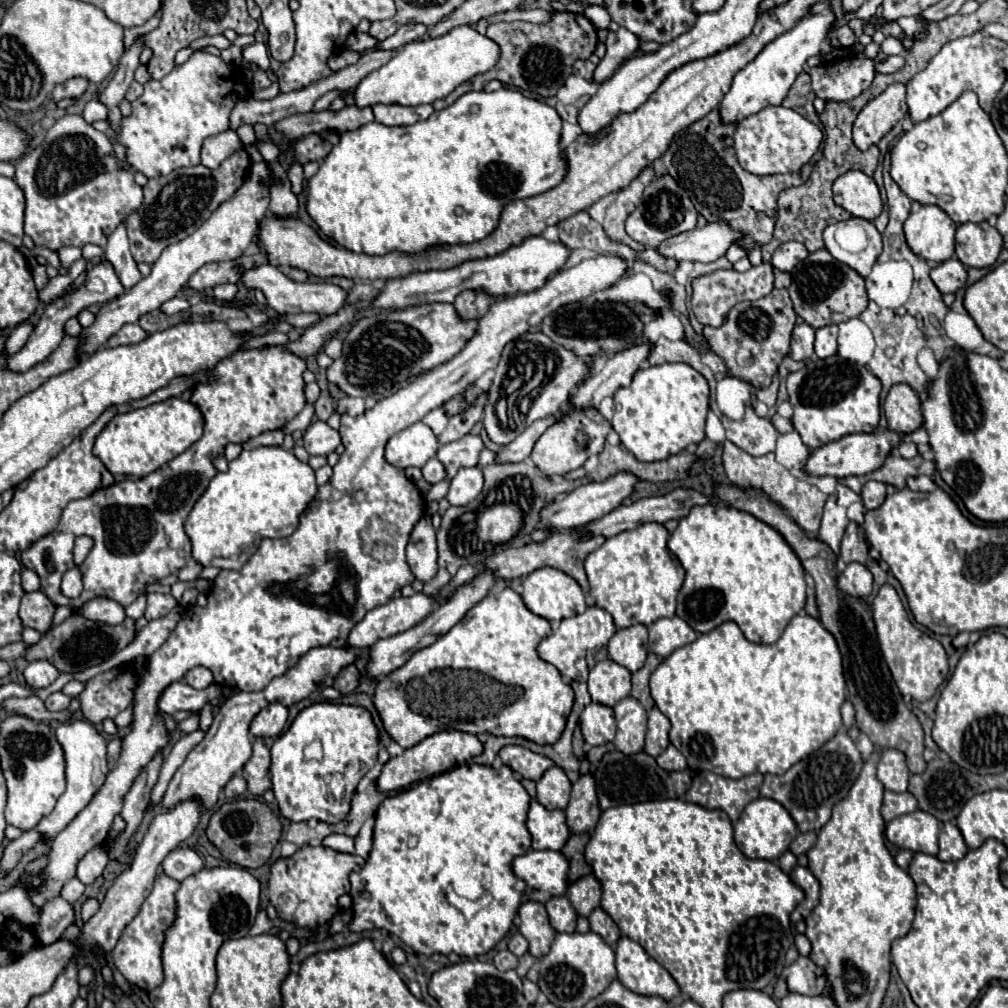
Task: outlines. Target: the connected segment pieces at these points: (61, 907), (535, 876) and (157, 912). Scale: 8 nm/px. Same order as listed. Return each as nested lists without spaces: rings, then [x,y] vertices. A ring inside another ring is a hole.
[[[56,896],[40,910],[40,922],[34,926],[36,940],[42,946],[48,946],[56,942],[70,924],[74,924],[74,908],[64,898]]]
[[[530,850],[514,858],[514,874],[526,882],[526,900],[544,904],[566,892],[568,860],[554,850]]]
[[[160,874],[154,880],[154,888],[150,896],[144,900],[138,916],[128,924],[128,928],[122,932],[114,952],[112,960],[116,970],[134,986],[142,990],[154,990],[164,982],[164,972],[162,972],[162,962],[160,962],[160,952],[162,952],[162,942],[164,942],[164,928],[172,924],[174,920],[174,892],[180,884],[166,874]]]

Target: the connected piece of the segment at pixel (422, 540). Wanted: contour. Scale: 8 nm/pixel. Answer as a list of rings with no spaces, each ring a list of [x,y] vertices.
[[[424,514],[410,534],[410,542],[406,546],[406,556],[410,570],[420,582],[428,582],[438,572],[436,562],[436,532],[428,514]]]

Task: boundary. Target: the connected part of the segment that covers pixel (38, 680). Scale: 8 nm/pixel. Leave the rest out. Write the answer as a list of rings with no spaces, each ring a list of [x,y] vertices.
[[[36,660],[26,666],[24,678],[30,688],[46,688],[58,678],[58,670],[46,660]]]

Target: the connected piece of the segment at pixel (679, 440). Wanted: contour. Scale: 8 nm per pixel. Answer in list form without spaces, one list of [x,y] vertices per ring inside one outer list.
[[[660,364],[660,366],[642,368],[634,374],[630,386],[620,388],[614,394],[612,428],[618,432],[622,446],[626,450],[630,450],[638,460],[642,460],[642,462],[666,460],[666,458],[682,452],[690,444],[698,444],[704,440],[704,422],[706,422],[708,402],[710,402],[708,382],[692,366],[688,366],[688,364]]]

